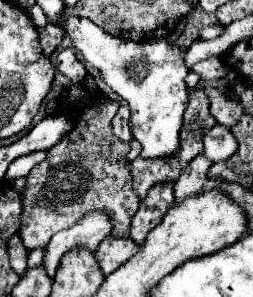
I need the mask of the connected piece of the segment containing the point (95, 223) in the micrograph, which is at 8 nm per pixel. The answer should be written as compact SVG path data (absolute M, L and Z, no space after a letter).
M87 214L87 218L79 220L73 228L55 234L47 244L43 256L43 266L47 270L47 276L55 278L63 254L67 254L73 248L85 248L93 252L99 246L99 242L109 236L109 232L111 232L111 222L107 222L105 214Z

